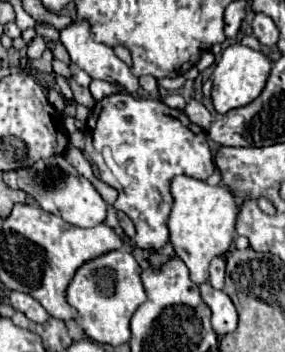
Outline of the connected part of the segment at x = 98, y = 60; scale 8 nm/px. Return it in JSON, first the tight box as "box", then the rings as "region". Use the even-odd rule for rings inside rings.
{"box":[60,21,138,93],"region":[[[76,21],[60,31],[60,43],[70,53],[72,63],[84,69],[92,79],[104,79],[122,85],[128,93],[136,93],[138,79],[130,73],[128,65],[120,61],[112,47],[96,43],[90,37],[90,25]]]}

